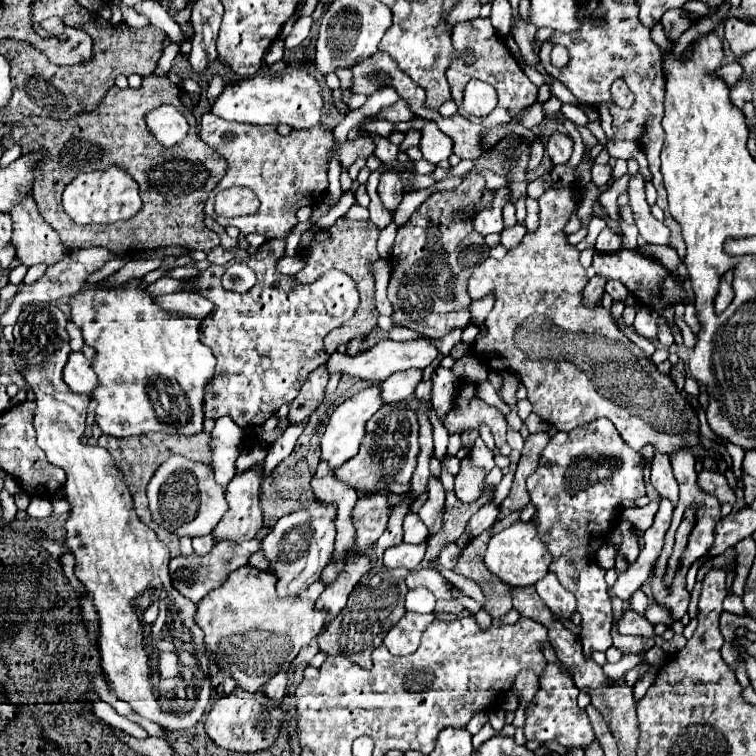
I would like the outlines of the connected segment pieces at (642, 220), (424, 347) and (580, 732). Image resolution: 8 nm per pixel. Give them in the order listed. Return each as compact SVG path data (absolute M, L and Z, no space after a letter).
M640 173L630 175L628 197L630 197L630 209L634 213L634 223L640 231L640 235L646 239L646 243L650 243L650 245L668 243L670 229L652 217L650 205L646 203L646 193L644 193L644 177Z
M426 337L410 339L410 341L392 341L392 339L386 339L386 341L378 341L372 349L362 351L362 353L358 353L354 357L336 351L326 361L326 369L328 369L328 373L342 373L342 375L358 377L358 379L368 379L368 381L384 381L384 379L388 379L396 371L406 371L410 367L424 369L436 357L438 357L438 347L430 339L426 339Z
M548 663L542 677L540 689L536 691L534 699L526 705L526 723L524 735L528 741L558 741L564 747L580 747L594 741L594 729L584 709L578 707L576 697L580 689L570 679L570 673L560 667L560 663Z

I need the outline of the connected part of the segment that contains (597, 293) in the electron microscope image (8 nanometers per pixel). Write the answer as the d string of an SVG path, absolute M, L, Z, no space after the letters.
M594 275L590 281L588 281L588 285L586 285L586 291L584 291L584 303L586 305L594 305L594 303L598 303L598 299L602 297L602 293L604 293L604 285L606 285L606 279L600 279L600 275Z

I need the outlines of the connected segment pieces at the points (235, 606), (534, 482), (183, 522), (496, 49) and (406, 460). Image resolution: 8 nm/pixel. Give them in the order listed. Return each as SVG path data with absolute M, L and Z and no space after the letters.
M252 565L240 567L218 591L210 591L196 611L196 621L206 633L204 641L212 659L250 693L262 689L278 671L288 669L300 649L326 627L326 609L314 607L310 599L278 597L276 583L278 577L270 571Z
M596 419L580 427L580 431L556 433L546 449L542 451L538 469L528 477L528 491L532 503L536 505L534 521L538 525L538 533L546 543L550 543L550 551L554 555L550 563L550 571L556 573L558 581L576 595L578 613L582 615L582 633L580 641L584 645L584 655L590 657L594 651L608 651L612 647L612 603L608 595L608 585L604 581L606 571L590 559L596 555L600 545L610 537L620 517L620 505L624 499L638 499L646 495L644 489L644 455L630 449L624 439L618 435L616 427L608 419Z
M180 455L170 457L156 469L154 477L146 487L146 495L150 501L152 519L164 529L176 533L178 537L210 535L222 515L228 511L224 489L214 481L212 469L206 467L206 463L190 461Z
M470 19L470 21L462 21L462 23L456 23L452 27L452 47L456 51L464 51L464 49L472 49L474 55L476 55L476 63L474 65L466 65L460 57L454 59L446 71L446 77L448 77L448 83L450 83L450 89L452 89L452 99L454 103L458 105L458 113L460 115L466 115L468 113L464 111L462 107L462 99L464 99L464 87L468 85L470 79L480 79L484 83L490 83L496 91L498 91L498 107L490 113L490 117L484 117L480 123L484 127L496 127L496 125L502 125L502 123L508 123L516 113L520 113L522 109L530 107L536 97L538 97L538 87L526 77L526 73L520 69L520 63L512 57L512 53L508 51L508 47L504 45L504 37L496 33L496 29L492 27L490 19Z
M406 401L400 403L386 403L374 419L370 419L366 437L362 439L358 455L346 461L342 467L336 469L338 479L348 483L360 493L370 491L388 491L390 483L408 483L412 471L416 467L418 457L418 419L416 411L408 407Z

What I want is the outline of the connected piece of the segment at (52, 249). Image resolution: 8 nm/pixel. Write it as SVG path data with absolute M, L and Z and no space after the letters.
M26 195L12 207L10 215L14 219L12 243L16 247L16 257L24 265L52 265L64 257L66 249L62 247L58 233L44 221L32 195Z

